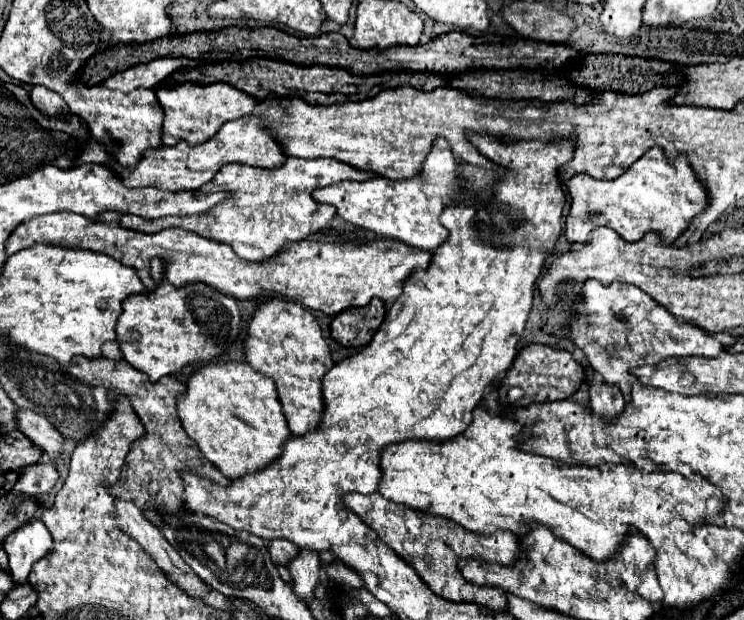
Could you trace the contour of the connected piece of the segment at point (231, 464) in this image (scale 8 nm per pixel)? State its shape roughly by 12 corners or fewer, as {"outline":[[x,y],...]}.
{"outline":[[205,363],[177,411],[225,477],[259,471],[291,431],[275,383]]}

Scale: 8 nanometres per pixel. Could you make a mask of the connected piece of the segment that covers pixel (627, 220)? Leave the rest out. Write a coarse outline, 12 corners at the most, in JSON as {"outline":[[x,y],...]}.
{"outline":[[685,155],[577,175],[577,243],[609,227],[673,243],[709,207]]}

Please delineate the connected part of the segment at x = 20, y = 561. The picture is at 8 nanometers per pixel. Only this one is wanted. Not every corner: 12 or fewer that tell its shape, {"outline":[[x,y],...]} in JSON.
{"outline":[[35,519],[9,533],[1,547],[9,575],[25,583],[33,563],[53,547]]}

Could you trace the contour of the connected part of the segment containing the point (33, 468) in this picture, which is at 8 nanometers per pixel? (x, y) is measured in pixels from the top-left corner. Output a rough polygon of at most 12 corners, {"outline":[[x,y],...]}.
{"outline":[[39,461],[19,471],[11,493],[39,497],[59,479],[55,465]]}

